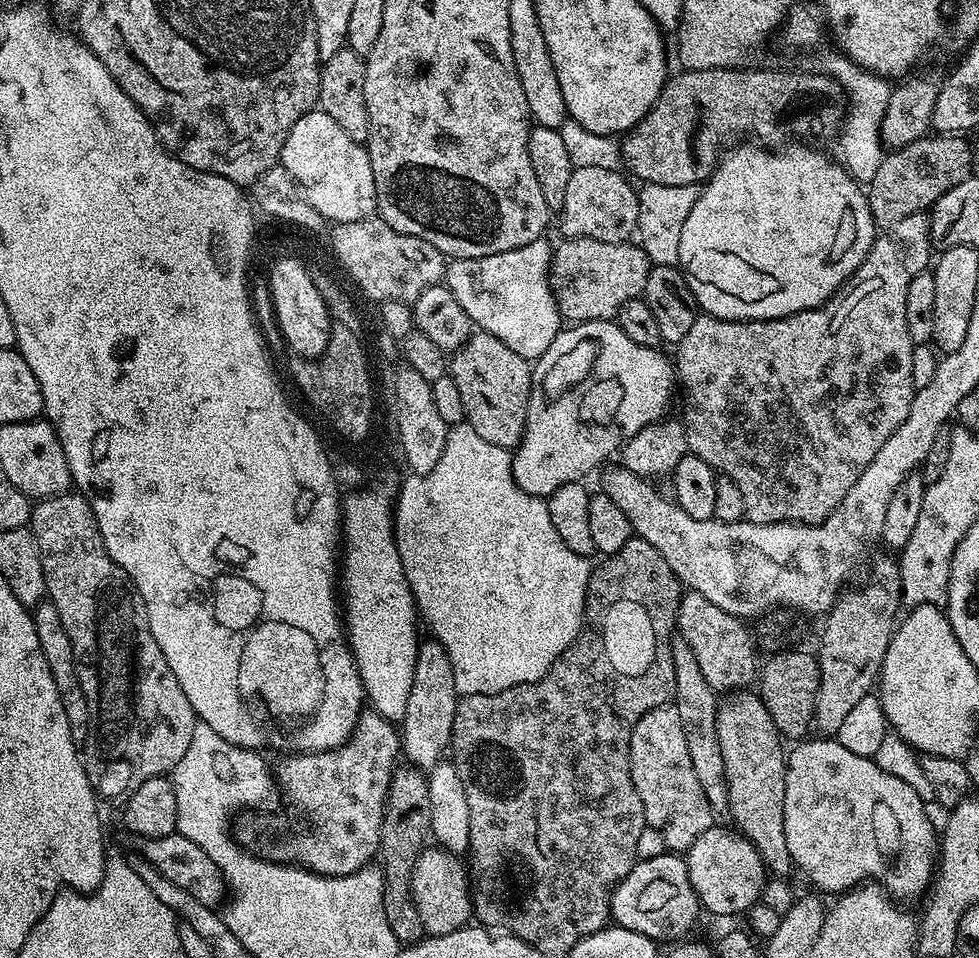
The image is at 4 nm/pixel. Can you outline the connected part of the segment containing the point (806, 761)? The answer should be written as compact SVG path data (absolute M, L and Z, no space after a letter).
M804 738L799 741L795 745L796 748L787 753L786 763L784 765L784 777L786 778L786 790L784 791L784 833L786 834L786 850L790 850L790 858L792 859L793 865L797 869L800 868L804 871L804 876L809 880L810 883L813 884L816 889L821 893L824 892L836 892L835 894L843 894L845 892L851 892L852 889L861 887L869 882L878 882L880 887L884 889L885 892L888 893L889 897L895 898L900 902L908 902L904 900L916 900L920 895L927 893L929 891L930 885L934 880L934 869L938 864L938 832L932 829L932 820L928 817L928 812L924 809L924 803L926 803L925 797L920 796L915 790L914 786L910 786L906 782L902 782L902 778L894 778L894 774L886 774L886 770L882 770L882 766L878 766L875 762L875 759L870 756L863 756L862 754L854 754L851 750L846 750L845 746L839 744L838 740L835 738L815 738L816 740L812 740L813 738Z

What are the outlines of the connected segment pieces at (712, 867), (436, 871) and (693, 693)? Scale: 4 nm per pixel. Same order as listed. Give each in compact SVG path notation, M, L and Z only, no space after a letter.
M719 826L707 828L694 838L694 846L688 848L686 859L688 881L705 913L713 912L716 916L732 916L735 912L744 914L761 899L766 869L758 850L739 832L727 832Z
M439 846L425 847L412 871L412 897L428 936L450 934L473 919L470 872L461 857Z
M678 634L672 638L672 657L674 658L674 686L676 694L674 707L678 718L682 718L682 734L686 734L686 750L690 754L690 763L694 766L694 774L698 774L698 786L702 786L702 794L706 794L706 802L711 806L713 813L724 814L728 811L728 783L724 777L722 754L718 750L718 736L716 734L716 709L718 694L706 678L702 678L702 670L698 670L698 662L694 659L694 652Z

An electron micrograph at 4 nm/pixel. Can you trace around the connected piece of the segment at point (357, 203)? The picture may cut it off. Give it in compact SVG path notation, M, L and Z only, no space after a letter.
M319 108L308 112L294 124L283 144L280 164L326 221L345 224L375 215L376 191L367 147L354 142L343 133L334 118Z

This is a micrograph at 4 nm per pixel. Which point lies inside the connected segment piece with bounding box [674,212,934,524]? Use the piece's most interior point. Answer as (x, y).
(792, 410)

